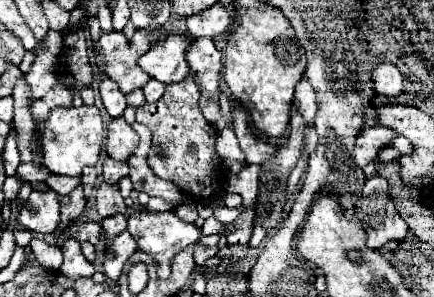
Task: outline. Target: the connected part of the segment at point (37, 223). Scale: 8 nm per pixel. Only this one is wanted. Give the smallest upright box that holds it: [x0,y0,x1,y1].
[18,189,60,233]

